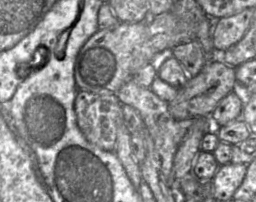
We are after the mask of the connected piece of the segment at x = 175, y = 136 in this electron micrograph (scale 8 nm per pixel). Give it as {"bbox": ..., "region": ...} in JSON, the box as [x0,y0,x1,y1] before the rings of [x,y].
{"bbox":[117,79,200,181],"region":[[[133,79],[121,87],[117,93],[117,97],[123,105],[132,106],[139,112],[145,124],[145,131],[153,138],[155,147],[160,155],[163,175],[170,181],[173,177],[173,162],[175,154],[194,122],[200,118],[184,120],[175,119],[170,114],[168,102],[160,99],[152,92],[151,88],[143,88],[139,86]]]}

